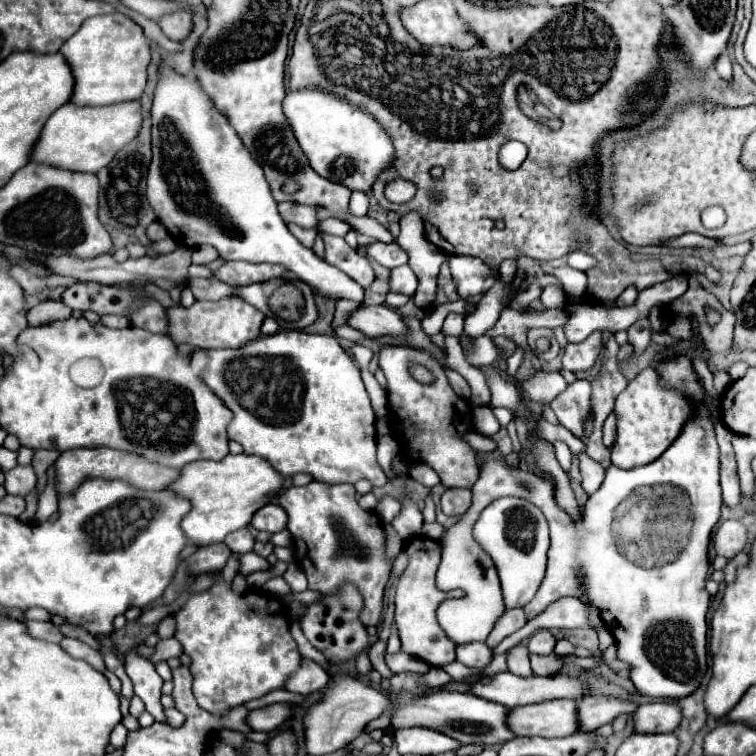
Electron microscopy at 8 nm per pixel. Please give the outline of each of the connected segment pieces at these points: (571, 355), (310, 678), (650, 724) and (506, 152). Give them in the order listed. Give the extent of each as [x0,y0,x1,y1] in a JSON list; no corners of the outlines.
[[563,332,601,372],[285,658,329,694],[633,700,681,734],[499,140,527,170]]

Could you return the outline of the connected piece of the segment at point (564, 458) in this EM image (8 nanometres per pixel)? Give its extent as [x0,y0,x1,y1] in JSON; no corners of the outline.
[553,442,573,472]

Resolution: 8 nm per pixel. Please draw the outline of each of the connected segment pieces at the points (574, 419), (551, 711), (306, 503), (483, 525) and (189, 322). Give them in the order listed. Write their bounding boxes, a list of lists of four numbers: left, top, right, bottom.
[[551,380,591,438],[509,700,579,738],[279,482,391,616],[473,498,549,608],[167,298,263,348]]

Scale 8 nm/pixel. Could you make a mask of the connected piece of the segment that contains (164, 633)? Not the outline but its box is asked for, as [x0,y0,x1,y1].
[157,616,175,638]

